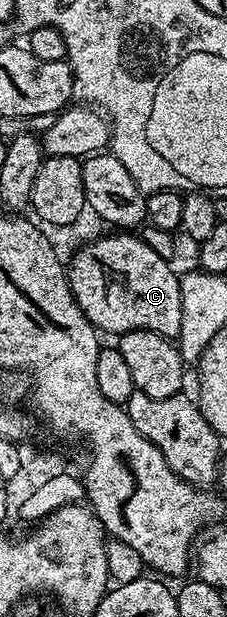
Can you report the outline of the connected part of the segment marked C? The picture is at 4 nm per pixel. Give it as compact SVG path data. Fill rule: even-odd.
M112 231L109 233L81 245L72 260L67 262L68 285L72 288L78 307L101 334L119 335L135 329L149 329L169 339L179 338L182 327L180 277L171 269L170 261L158 255L153 247L148 246L139 236L131 232Z

